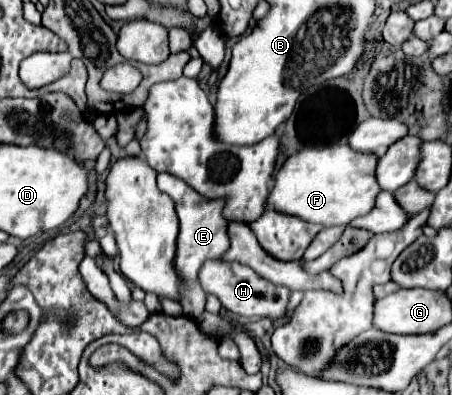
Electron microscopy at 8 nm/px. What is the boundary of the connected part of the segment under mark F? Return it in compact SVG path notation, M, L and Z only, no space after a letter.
M347 143L305 147L289 155L275 173L267 207L323 227L347 225L355 217L369 213L375 205L375 197L381 191L375 179L375 167L377 157L373 153L355 153Z

